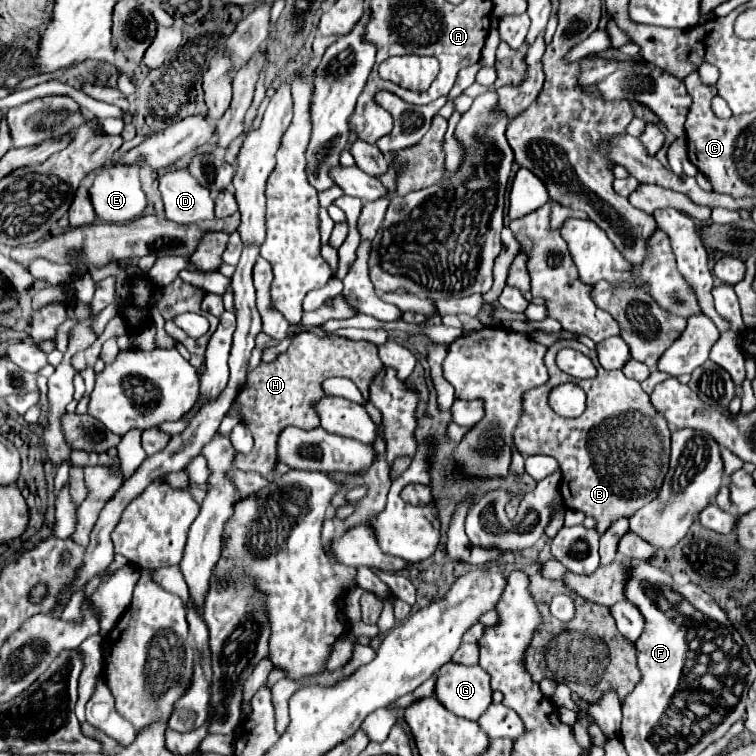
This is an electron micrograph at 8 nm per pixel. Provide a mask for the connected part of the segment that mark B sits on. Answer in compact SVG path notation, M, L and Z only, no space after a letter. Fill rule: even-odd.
M559 341L549 347L545 365L549 369L549 383L525 395L525 415L521 417L521 423L517 425L513 436L515 449L523 457L535 453L553 455L559 461L563 473L563 503L573 511L595 517L595 529L605 533L613 521L631 517L637 509L651 503L657 497L663 485L663 477L669 469L667 421L653 407L649 395L639 385L649 377L649 367L629 359L623 371L605 371L599 365L597 353L579 341ZM561 345L577 349L593 359L597 377L571 379L567 373L563 373L555 365L555 355L561 351ZM565 381L577 383L587 395L587 409L577 419L563 419L547 403L549 389Z

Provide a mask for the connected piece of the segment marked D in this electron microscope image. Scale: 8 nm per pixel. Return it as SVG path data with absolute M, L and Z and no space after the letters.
M187 169L167 171L159 181L159 189L169 221L189 225L215 217L209 189L201 187Z

